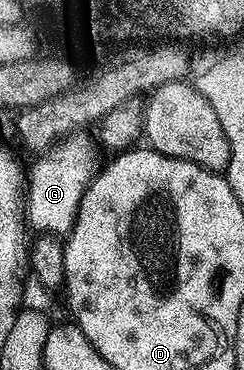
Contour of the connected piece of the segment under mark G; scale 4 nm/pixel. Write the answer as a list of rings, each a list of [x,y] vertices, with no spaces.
[[[74,132],[63,137],[45,151],[28,170],[28,185],[24,190],[24,209],[31,227],[38,232],[68,232],[74,227],[74,221],[80,208],[80,200],[96,173],[94,165],[98,154],[94,151],[94,142],[84,132]]]

